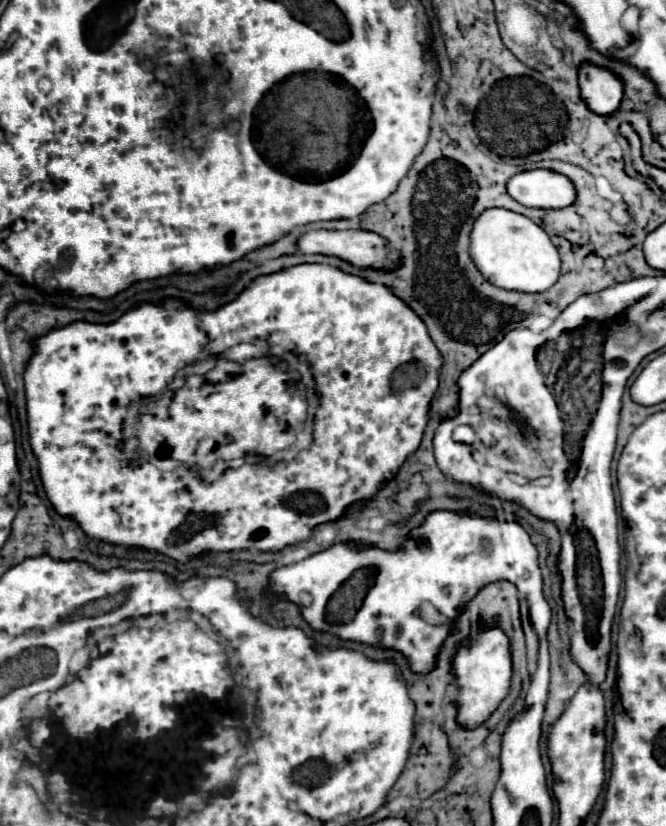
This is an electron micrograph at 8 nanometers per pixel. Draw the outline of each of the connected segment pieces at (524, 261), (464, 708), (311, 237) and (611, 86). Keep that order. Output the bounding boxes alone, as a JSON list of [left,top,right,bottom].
[[470,208,560,292],[454,628,512,728],[296,230,396,266],[578,62,624,114]]

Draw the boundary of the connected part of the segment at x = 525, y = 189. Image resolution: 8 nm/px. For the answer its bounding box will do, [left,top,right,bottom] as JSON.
[508,170,576,208]

